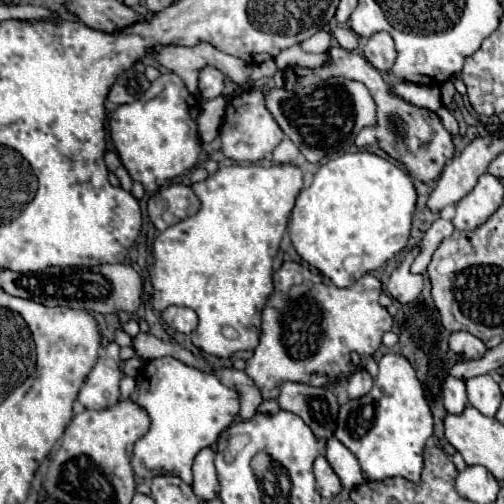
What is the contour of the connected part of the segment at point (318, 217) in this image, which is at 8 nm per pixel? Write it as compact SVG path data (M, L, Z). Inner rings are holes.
M371 152L341 154L325 162L311 186L299 192L291 210L289 236L305 262L345 288L407 246L415 200L415 186L399 166Z

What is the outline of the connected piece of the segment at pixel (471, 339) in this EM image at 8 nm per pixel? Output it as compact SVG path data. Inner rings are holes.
M467 330L453 332L453 334L449 336L449 348L451 348L457 356L469 358L469 360L483 356L483 352L487 350L485 344L483 344L483 340L477 338L477 336L473 336L473 334L467 332Z

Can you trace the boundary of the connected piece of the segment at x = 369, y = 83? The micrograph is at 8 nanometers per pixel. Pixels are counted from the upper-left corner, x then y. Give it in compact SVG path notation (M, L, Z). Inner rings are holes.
M333 46L333 48L329 48L329 56L331 56L331 60L319 68L297 68L297 66L285 68L285 88L287 90L303 88L307 84L325 80L329 76L343 76L343 78L363 82L369 88L369 92L377 104L377 124L373 128L363 128L359 132L359 136L355 138L355 144L359 148L363 148L363 146L373 146L373 140L375 140L377 146L383 152L387 152L391 158L401 162L413 178L417 178L421 182L437 180L445 162L451 160L455 154L453 136L445 130L439 116L427 108L419 108L415 104L395 96L391 92L389 84L381 78L381 74L361 54L343 50L341 46Z

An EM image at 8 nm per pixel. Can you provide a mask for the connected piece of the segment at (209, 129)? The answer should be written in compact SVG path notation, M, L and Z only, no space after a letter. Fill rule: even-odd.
M219 96L213 100L203 102L201 114L197 118L197 126L199 126L199 138L203 144L209 144L217 134L219 134L219 126L225 114L225 106L227 106L227 98Z

